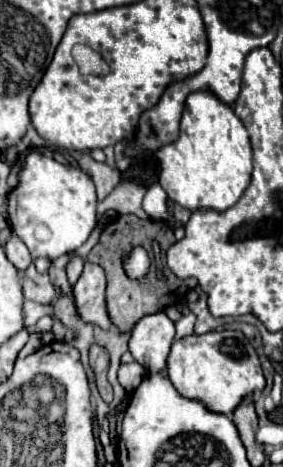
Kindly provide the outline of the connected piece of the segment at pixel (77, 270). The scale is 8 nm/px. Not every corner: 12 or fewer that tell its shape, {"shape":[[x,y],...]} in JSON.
{"shape":[[70,254],[66,264],[68,282],[74,284],[80,278],[84,260]]}

